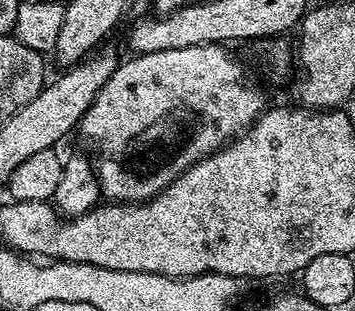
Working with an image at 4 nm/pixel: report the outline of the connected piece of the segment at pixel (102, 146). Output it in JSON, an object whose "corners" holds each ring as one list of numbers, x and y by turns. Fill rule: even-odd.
{"corners":[[223,44,195,45,174,51,154,51,153,53,132,55,129,56,129,61,121,60,117,64,114,75,110,75,110,79,106,79,102,91,98,91,94,103,90,103,90,107,78,126,78,133,84,136,84,141,88,144,89,151,87,150,87,152,94,158,94,168,100,192,109,202,139,203,157,197,166,187,170,187,170,183,174,183,174,179,181,177,191,165,198,163,203,157,210,156,211,153,217,153,223,145,227,145,229,141,243,133,248,126,254,124,257,117,264,112,266,102,264,102,263,91,258,86,251,85,244,78,243,63,228,49,231,48,225,47]]}

